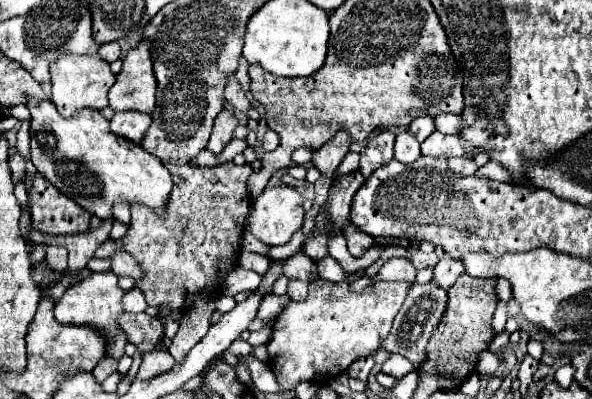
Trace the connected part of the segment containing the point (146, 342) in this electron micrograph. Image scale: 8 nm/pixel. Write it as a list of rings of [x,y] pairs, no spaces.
[[[124,312],[120,316],[120,326],[122,326],[124,334],[128,336],[128,342],[132,342],[140,354],[152,352],[164,334],[162,322],[144,312],[142,314]]]

